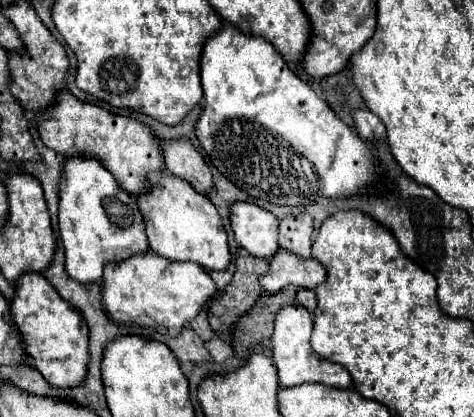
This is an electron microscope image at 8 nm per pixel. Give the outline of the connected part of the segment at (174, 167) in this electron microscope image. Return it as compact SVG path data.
M166 141L162 143L162 151L168 173L188 181L198 193L208 195L208 189L214 185L212 173L190 141Z

